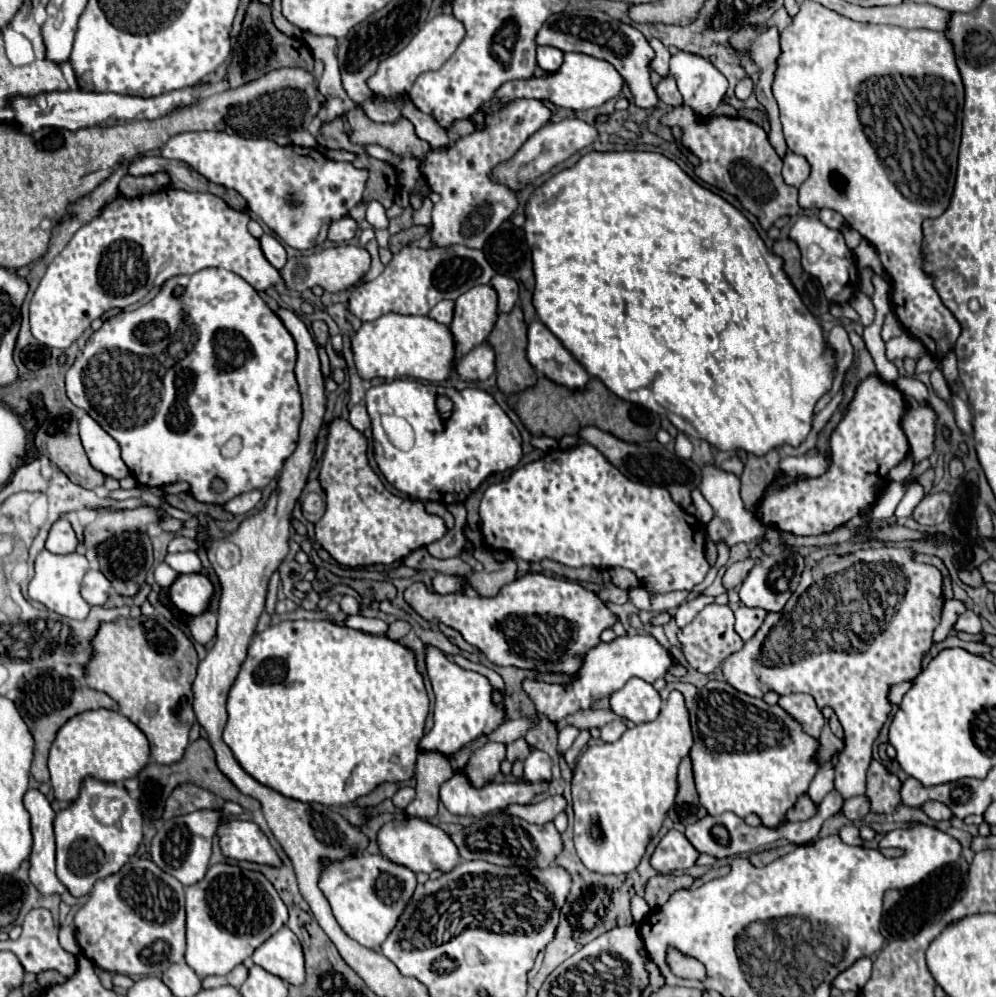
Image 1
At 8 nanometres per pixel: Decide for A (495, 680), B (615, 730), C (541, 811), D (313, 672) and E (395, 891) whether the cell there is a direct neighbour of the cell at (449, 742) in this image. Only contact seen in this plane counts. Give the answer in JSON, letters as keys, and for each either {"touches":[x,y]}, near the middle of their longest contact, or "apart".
{"A":{"touches":[475,672]},"B":"apart","C":"apart","D":{"touches":[419,741]},"E":"apart"}

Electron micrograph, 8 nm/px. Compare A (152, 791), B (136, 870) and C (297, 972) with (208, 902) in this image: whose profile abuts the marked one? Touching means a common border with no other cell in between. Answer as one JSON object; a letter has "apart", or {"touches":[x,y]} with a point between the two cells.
{"A":"apart","B":{"touches":[184,923]},"C":{"touches":[267,939]}}

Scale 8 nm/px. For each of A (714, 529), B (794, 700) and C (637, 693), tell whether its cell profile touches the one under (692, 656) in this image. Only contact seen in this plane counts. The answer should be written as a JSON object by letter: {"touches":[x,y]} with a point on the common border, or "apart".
{"A":"apart","B":"apart","C":"apart"}

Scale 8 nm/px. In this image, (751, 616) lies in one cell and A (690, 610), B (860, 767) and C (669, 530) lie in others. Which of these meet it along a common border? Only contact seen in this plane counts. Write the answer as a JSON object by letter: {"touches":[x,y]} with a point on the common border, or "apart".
{"A":"apart","B":{"touches":[758,628]},"C":"apart"}

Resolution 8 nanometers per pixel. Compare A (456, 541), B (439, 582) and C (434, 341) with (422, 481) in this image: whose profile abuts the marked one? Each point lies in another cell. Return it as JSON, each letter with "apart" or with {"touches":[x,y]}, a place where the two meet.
{"A":{"touches":[454,502]},"B":"apart","C":{"touches":[407,377]}}

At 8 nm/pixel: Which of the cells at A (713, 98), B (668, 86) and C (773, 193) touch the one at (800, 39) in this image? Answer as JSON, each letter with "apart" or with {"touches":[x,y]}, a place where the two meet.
{"A":"apart","B":"apart","C":{"touches":[798,198]}}

